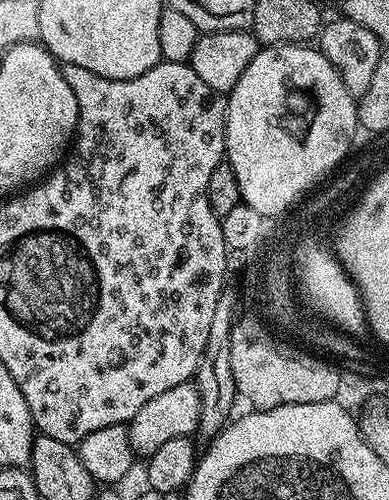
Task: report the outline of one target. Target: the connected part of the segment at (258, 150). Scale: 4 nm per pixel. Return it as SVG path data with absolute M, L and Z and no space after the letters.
M270 44L258 47L255 58L251 58L251 66L247 66L247 70L243 70L239 82L235 82L235 86L228 92L225 106L225 160L231 166L231 170L235 170L235 179L239 182L242 204L251 206L251 210L259 210L259 214L263 214L267 218L273 218L280 212L288 213L294 207L292 204L304 192L311 191L348 154L349 147L353 144L353 135L359 132L357 105L358 101L347 90L347 86L343 86L335 66L331 66L329 59L316 47L304 44Z

